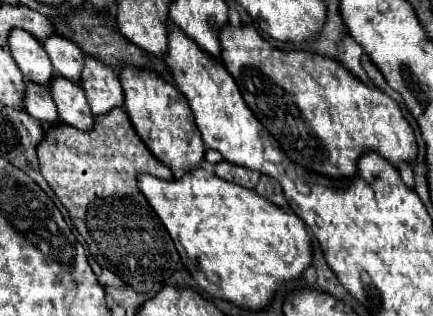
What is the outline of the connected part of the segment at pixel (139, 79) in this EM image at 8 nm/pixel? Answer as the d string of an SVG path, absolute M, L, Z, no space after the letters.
M125 67L119 81L125 91L125 111L149 151L153 151L153 155L157 155L157 159L161 159L161 163L165 163L171 171L187 173L189 169L199 169L205 159L205 143L197 131L185 95L153 71Z

